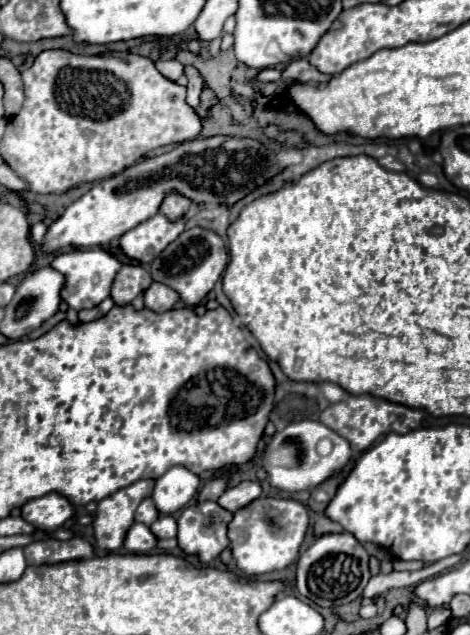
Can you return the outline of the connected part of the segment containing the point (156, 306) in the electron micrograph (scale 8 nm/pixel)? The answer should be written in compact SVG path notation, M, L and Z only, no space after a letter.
M153 282L151 288L147 288L143 298L145 298L145 308L149 308L153 312L167 312L179 302L177 292L159 282Z

